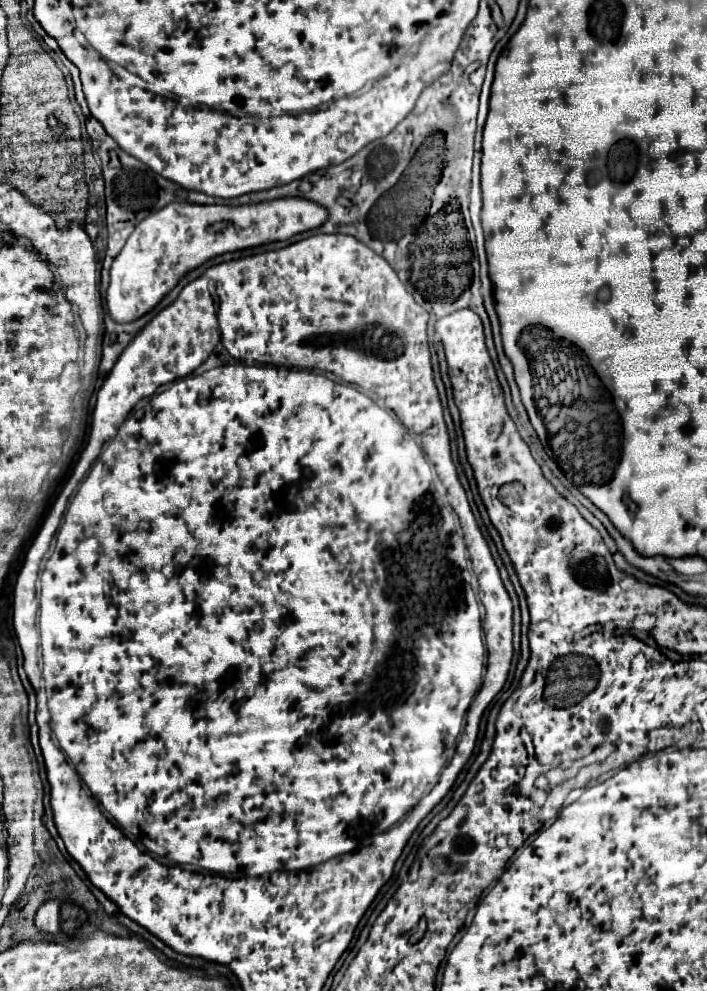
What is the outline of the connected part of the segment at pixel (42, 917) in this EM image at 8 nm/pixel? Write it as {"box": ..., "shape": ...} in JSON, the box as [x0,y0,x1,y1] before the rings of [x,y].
{"box":[36,899,60,933],"shape":[[[56,899],[46,901],[36,913],[36,927],[42,933],[58,933],[60,931],[60,903]]]}

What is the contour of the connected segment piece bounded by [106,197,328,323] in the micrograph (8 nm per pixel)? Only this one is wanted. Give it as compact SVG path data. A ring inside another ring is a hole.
M300 197L240 207L170 203L140 221L120 255L114 259L106 293L108 311L114 321L130 323L152 311L188 271L204 265L212 257L286 241L298 233L320 227L326 221L326 215L328 211L324 207Z

